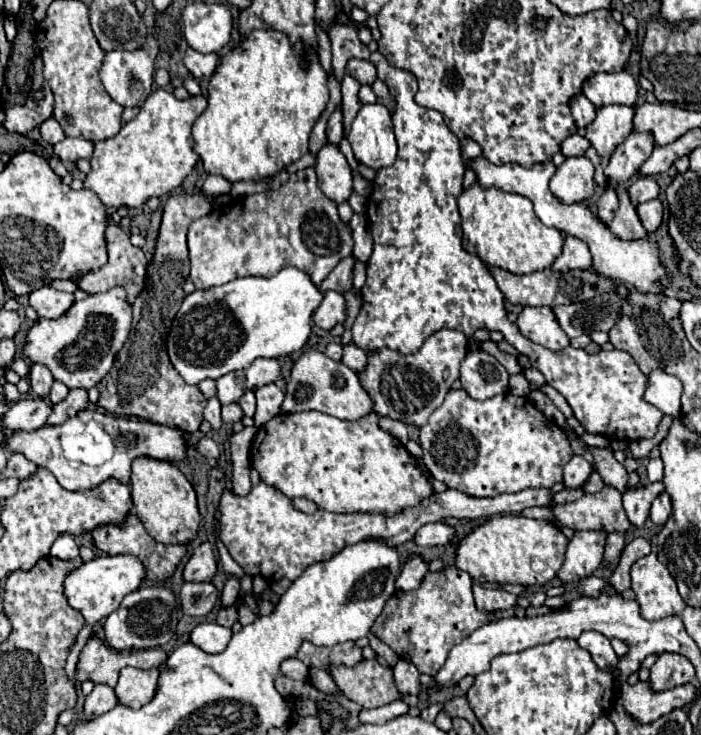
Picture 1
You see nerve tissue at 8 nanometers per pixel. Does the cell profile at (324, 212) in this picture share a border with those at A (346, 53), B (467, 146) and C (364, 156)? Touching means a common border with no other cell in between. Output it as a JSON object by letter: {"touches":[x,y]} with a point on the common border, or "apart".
{"A":"apart","B":"apart","C":"apart"}

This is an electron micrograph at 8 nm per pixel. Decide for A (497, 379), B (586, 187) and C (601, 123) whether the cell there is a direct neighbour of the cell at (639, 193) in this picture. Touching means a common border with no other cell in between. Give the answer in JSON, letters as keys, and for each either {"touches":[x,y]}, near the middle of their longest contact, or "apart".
{"A":"apart","B":"apart","C":"apart"}

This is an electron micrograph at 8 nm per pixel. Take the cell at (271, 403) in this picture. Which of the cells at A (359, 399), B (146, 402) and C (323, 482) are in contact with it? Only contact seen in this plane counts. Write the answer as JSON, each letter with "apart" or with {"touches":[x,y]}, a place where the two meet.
{"A":{"touches":[283,400]},"B":"apart","C":{"touches":[269,419]}}

